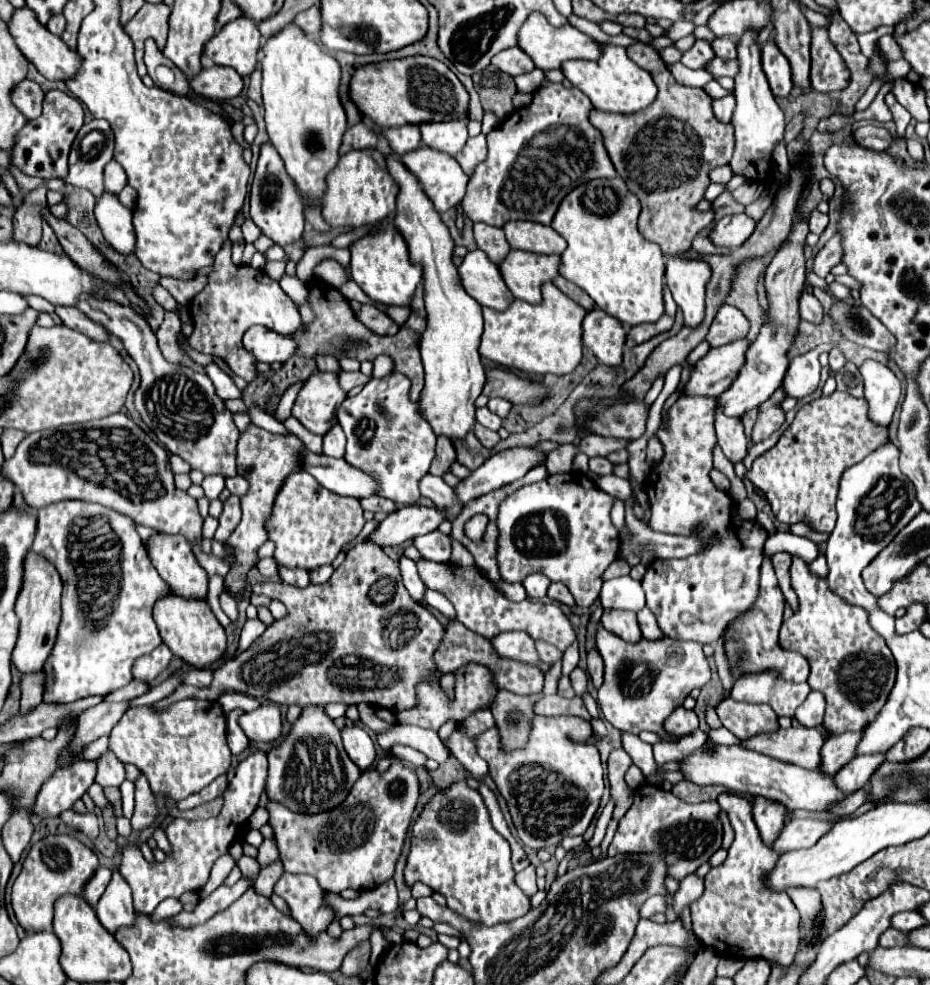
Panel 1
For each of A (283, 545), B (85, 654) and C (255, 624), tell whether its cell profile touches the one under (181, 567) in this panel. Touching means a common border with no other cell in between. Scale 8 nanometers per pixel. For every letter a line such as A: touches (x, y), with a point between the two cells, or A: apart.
A: apart
B: touches (156, 568)
C: apart

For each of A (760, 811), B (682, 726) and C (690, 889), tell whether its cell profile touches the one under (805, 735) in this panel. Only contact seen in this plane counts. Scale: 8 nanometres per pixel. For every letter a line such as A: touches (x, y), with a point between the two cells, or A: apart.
A: apart
B: apart
C: apart

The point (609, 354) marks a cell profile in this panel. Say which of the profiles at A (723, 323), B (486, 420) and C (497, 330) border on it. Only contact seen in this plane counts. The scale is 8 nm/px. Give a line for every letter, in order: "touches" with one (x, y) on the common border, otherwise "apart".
A: apart
B: apart
C: touches (582, 329)

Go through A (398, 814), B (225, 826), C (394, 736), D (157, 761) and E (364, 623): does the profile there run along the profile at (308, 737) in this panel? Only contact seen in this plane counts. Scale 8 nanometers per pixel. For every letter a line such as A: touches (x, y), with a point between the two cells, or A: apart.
A: touches (319, 812)
B: touches (267, 769)
C: apart
D: apart
E: touches (312, 705)

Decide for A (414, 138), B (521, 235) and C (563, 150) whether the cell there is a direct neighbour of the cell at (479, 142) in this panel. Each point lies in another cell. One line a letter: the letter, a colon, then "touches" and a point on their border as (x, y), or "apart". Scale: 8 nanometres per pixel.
A: apart
B: apart
C: touches (485, 156)

